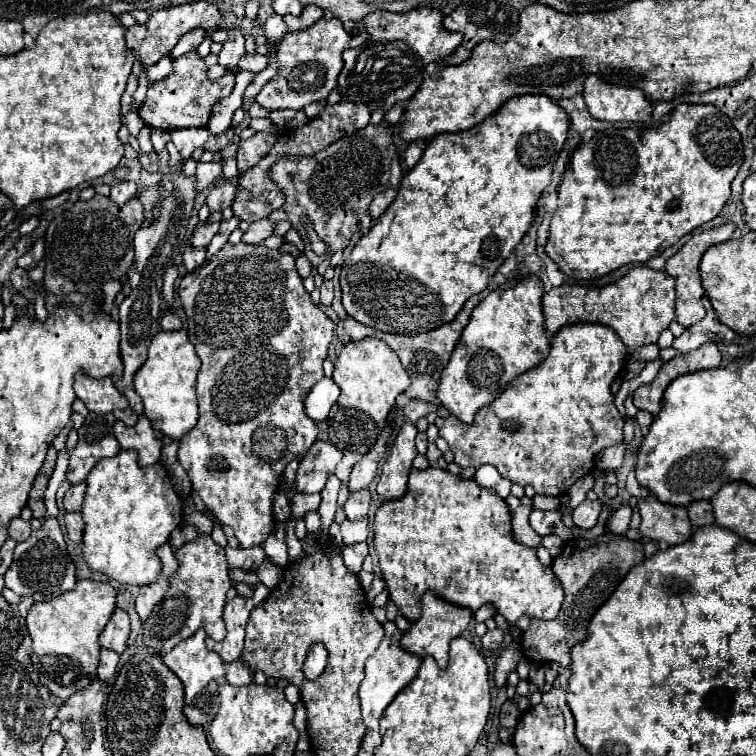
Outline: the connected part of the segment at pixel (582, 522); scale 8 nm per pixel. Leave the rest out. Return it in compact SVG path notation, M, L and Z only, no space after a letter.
M584 500L580 506L574 508L572 512L572 520L576 526L580 528L592 528L598 522L598 514L600 514L600 500Z

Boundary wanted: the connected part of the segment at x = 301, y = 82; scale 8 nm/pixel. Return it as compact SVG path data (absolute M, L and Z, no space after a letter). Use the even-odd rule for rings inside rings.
M322 18L306 30L288 32L278 46L280 70L262 88L262 92L256 96L256 102L270 110L278 108L300 110L306 104L324 100L336 88L336 78L338 72L342 70L342 52L350 46L350 40L352 36L342 28L342 22L338 18L332 20Z

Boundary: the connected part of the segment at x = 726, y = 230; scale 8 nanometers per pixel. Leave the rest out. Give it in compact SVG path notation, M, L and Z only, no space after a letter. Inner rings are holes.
M724 224L724 226L720 226L720 228L694 234L672 258L666 260L666 272L676 280L676 292L678 292L678 300L676 300L676 322L678 322L680 326L690 328L690 326L694 326L696 322L700 322L700 320L704 318L704 312L706 312L706 308L704 308L706 292L704 292L704 288L702 288L702 282L700 282L698 264L700 264L702 254L704 254L712 244L730 240L734 228L736 228L734 224Z

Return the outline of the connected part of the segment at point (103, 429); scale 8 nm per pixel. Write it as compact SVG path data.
M88 412L84 424L78 430L78 444L70 452L70 466L66 472L66 480L70 484L80 484L86 480L90 470L96 466L100 458L118 454L120 446L112 434L116 418L108 414Z

